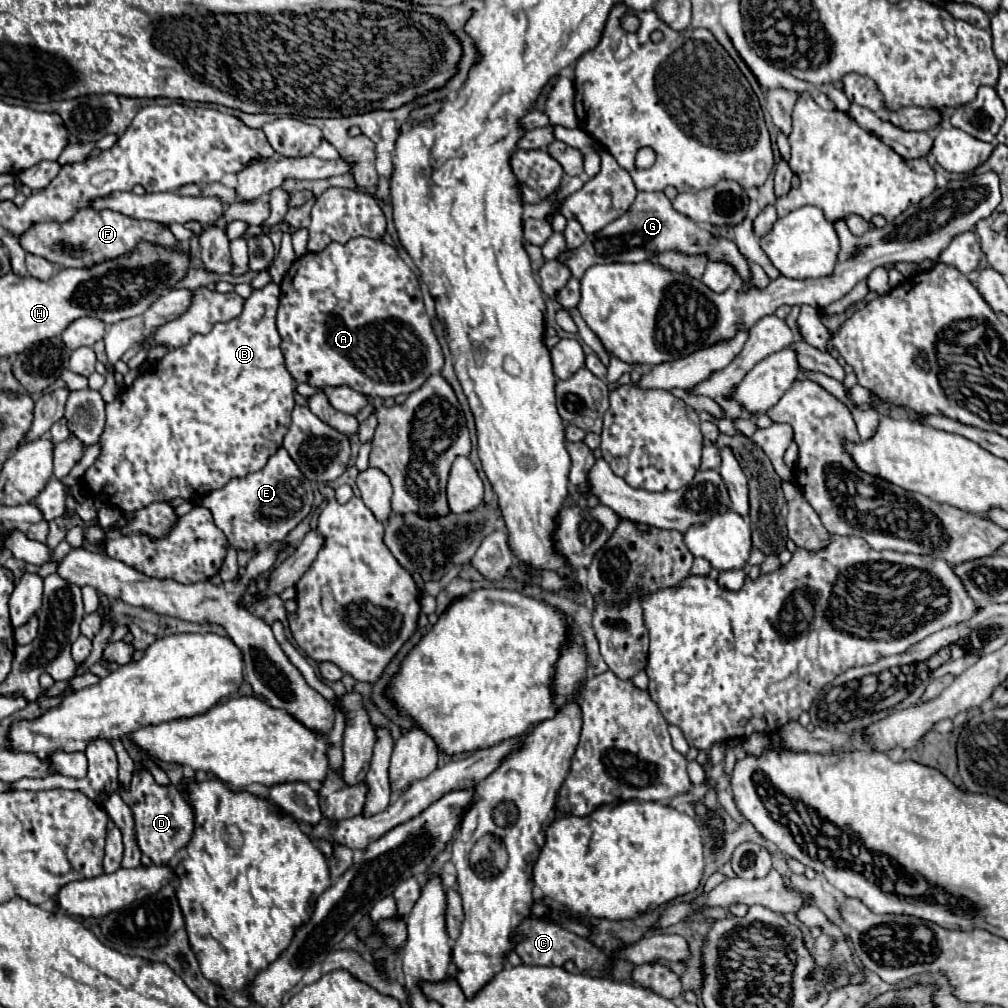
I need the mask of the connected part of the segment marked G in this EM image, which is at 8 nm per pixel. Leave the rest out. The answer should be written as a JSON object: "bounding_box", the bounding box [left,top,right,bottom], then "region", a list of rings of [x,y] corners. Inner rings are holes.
{"bounding_box":[561,192,751,282],"region":[[[639,192],[631,208],[615,222],[605,226],[601,232],[595,232],[587,236],[585,244],[575,250],[573,254],[563,252],[561,258],[569,264],[571,274],[575,278],[581,278],[581,274],[595,264],[609,264],[609,262],[643,262],[649,260],[661,252],[679,252],[689,256],[705,256],[707,260],[725,262],[733,266],[733,270],[741,276],[743,282],[749,282],[751,270],[747,264],[747,258],[739,252],[737,244],[731,238],[723,238],[715,234],[715,230],[701,226],[683,214],[679,214],[671,200],[663,192]]]}

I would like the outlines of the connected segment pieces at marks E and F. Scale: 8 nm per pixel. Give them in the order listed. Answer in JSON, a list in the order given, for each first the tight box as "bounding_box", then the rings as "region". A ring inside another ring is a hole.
[{"bounding_box":[199,448,313,552],"region":[[[279,448],[269,462],[245,478],[231,478],[223,488],[209,492],[199,500],[199,506],[211,510],[219,530],[227,536],[231,548],[253,552],[257,544],[281,542],[311,510],[313,488],[299,472],[285,448]]]},{"bounding_box":[19,208,177,268],"region":[[[93,208],[77,210],[77,214],[73,214],[73,218],[69,218],[69,222],[35,224],[31,230],[27,230],[23,236],[19,236],[19,242],[25,252],[43,256],[45,260],[65,266],[65,268],[85,268],[85,266],[99,264],[103,260],[117,258],[117,256],[133,250],[141,240],[177,250],[175,236],[161,224],[149,222],[149,220],[135,220],[135,218],[129,218],[129,216],[113,212],[113,210],[97,212]]]}]

